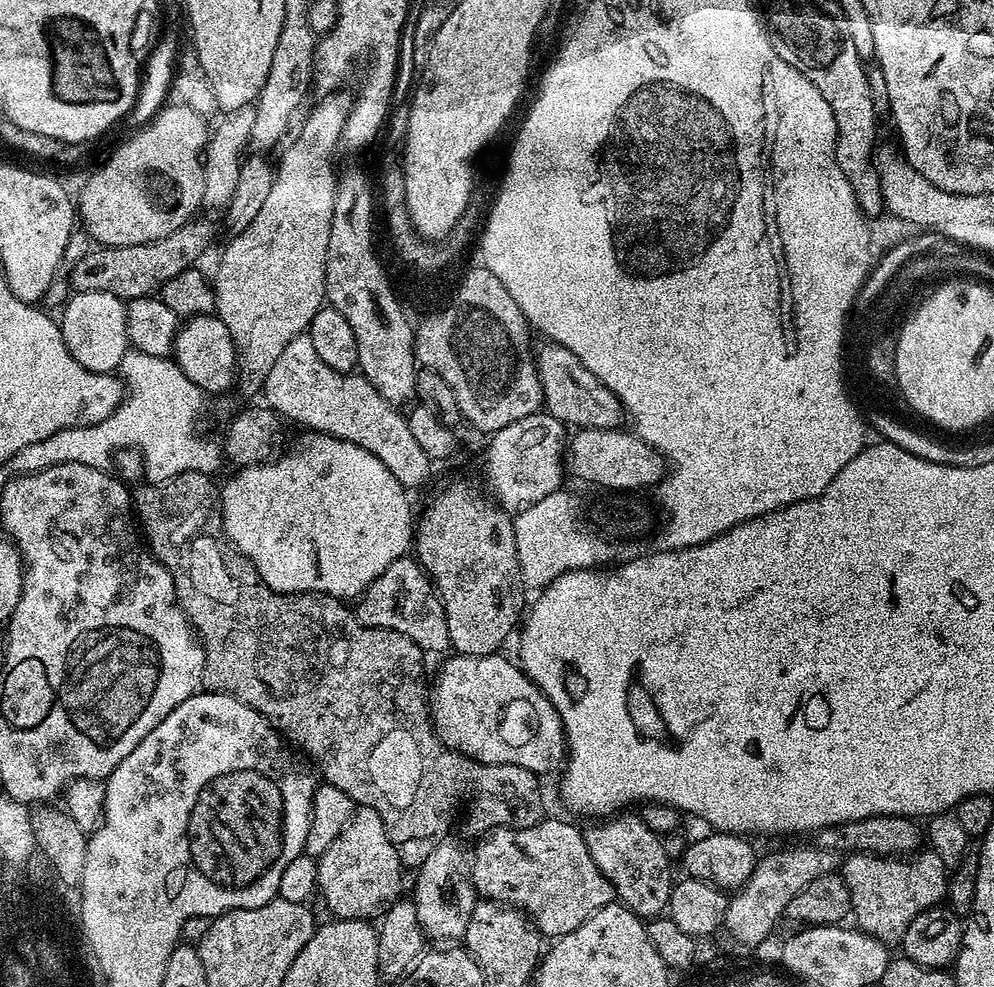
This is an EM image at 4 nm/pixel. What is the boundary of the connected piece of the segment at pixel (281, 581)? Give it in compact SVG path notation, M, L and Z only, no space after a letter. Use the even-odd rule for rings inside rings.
M311 430L303 433L304 437L293 446L289 452L284 452L280 457L269 458L263 463L241 467L233 471L234 474L219 489L220 494L220 520L222 528L224 524L223 535L229 544L236 551L242 553L247 560L256 568L256 573L262 578L266 586L275 592L286 592L289 594L299 594L301 592L321 592L323 596L332 596L341 602L352 602L363 596L365 590L390 566L395 560L405 559L404 552L413 547L414 544L414 512L412 516L412 504L408 501L409 493L403 484L390 474L390 470L370 450L362 450L362 446L354 446L354 442L339 440L333 436L327 436L321 432Z

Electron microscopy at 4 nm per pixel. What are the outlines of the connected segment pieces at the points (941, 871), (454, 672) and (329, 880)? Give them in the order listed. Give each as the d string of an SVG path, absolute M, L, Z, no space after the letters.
M921 850L907 858L871 856L853 852L843 857L838 869L850 890L851 919L860 931L889 946L899 945L918 914L945 903L950 870L931 850Z
M503 653L482 656L466 656L462 654L449 655L448 659L439 670L435 680L432 680L429 692L429 719L432 722L433 732L440 741L448 748L478 761L480 764L512 764L522 766L537 775L545 775L544 772L556 771L565 763L567 759L567 740L565 738L564 727L562 726L561 716L554 709L553 703L550 702L541 690L525 673L523 669L512 659L508 660Z
M360 806L353 811L342 834L330 842L330 850L326 850L317 859L316 868L319 895L324 895L325 906L337 920L372 922L385 916L390 906L401 899L400 883L405 873L398 858L398 850L394 850L394 842L390 842L386 826L378 810L373 808Z

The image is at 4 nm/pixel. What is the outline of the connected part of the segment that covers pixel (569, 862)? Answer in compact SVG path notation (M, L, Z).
M539 820L534 826L525 828L494 828L483 833L476 844L476 853L470 856L472 885L483 899L495 900L513 908L519 908L536 925L541 937L559 938L578 930L586 918L598 914L602 906L610 906L616 900L616 888L594 866L590 850L584 841L584 833L564 820Z

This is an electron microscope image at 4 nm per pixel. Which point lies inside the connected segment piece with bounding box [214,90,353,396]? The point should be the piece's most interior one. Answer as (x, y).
(270, 282)

